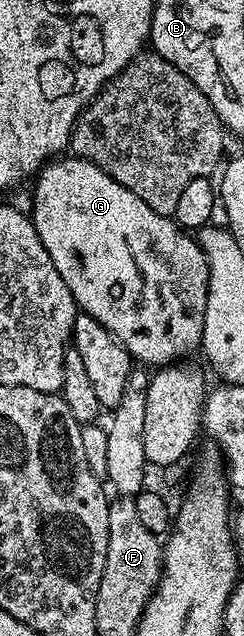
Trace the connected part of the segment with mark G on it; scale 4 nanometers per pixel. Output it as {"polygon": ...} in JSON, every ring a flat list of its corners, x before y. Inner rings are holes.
{"polygon":[[79,158,64,159,53,159,45,164,35,177,34,185,36,184,36,188,34,187,34,199,30,215,32,225,38,230,38,236,42,238,42,244,46,246,54,266,58,266,58,274,62,274,62,282,66,282,66,286,70,286,70,294,74,294,77,309,83,315,102,322,102,326,106,326,106,330,110,330,110,334,114,334,114,338,118,338,118,342,122,342,122,346,126,346,126,350,132,355,133,361,139,362,141,365,171,366,188,358,184,356,192,356,195,352,197,355,201,351,200,339,204,325,206,298,208,297,208,263,206,262,206,254,200,249,199,243,193,237,191,240,188,237,191,235,180,227,174,219,162,214,154,214,154,210,150,210,150,206,146,206,146,202,142,202,142,198,138,198,138,194,134,194,130,190,126,190,126,186,114,182,114,178,110,178,110,174,98,170,98,166]]}

